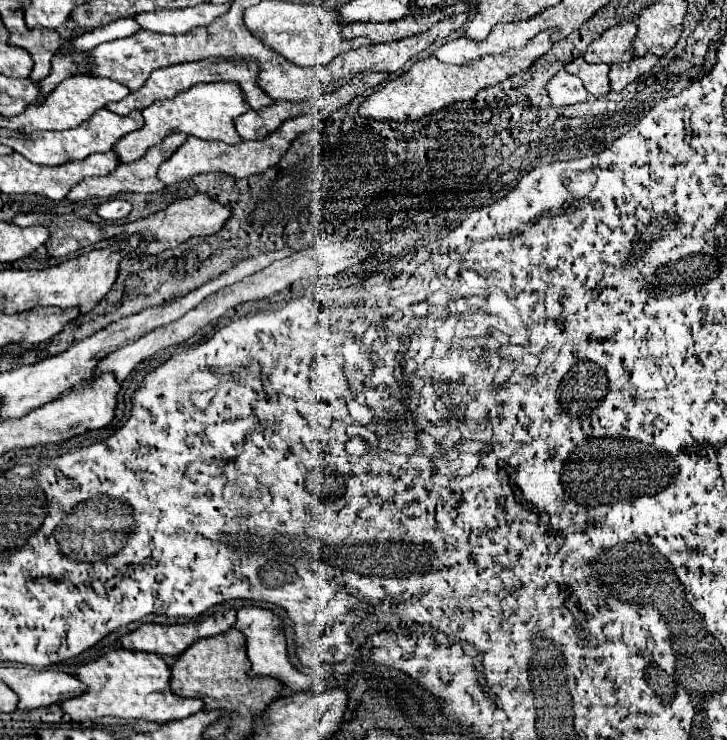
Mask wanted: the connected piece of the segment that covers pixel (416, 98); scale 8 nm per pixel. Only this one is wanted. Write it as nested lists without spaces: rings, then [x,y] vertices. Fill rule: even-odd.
[[[547,30],[539,32],[533,36],[523,48],[519,50],[507,50],[503,54],[491,54],[491,56],[481,56],[477,62],[467,64],[467,66],[453,66],[453,64],[443,64],[437,58],[425,58],[421,62],[415,62],[405,74],[393,78],[391,82],[383,84],[381,90],[373,92],[361,106],[359,114],[369,118],[369,120],[389,120],[389,122],[407,122],[407,120],[419,120],[435,110],[441,110],[453,102],[459,100],[471,100],[477,96],[479,90],[495,86],[509,76],[527,70],[539,56],[543,56],[549,48],[549,34]]]

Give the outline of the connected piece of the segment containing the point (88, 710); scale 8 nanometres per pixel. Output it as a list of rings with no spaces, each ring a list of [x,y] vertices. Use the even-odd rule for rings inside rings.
[[[111,650],[99,660],[83,664],[77,670],[77,678],[87,684],[87,692],[63,702],[63,710],[73,720],[95,720],[99,716],[117,718],[141,718],[149,722],[173,722],[187,718],[203,710],[199,698],[181,698],[169,688],[171,670],[157,654],[133,652],[133,650]]]

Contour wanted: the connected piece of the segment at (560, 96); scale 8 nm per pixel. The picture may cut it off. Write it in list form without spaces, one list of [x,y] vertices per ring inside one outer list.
[[[561,70],[551,78],[547,90],[549,90],[551,104],[555,108],[563,108],[587,100],[587,90],[581,84],[581,80],[577,76],[569,76],[565,70]]]

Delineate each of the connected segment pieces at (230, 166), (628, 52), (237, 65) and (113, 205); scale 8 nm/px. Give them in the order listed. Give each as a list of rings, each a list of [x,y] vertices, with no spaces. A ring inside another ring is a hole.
[[[321,114],[297,116],[297,118],[291,118],[285,124],[281,124],[279,130],[269,134],[265,140],[239,142],[235,146],[229,146],[223,142],[207,142],[207,140],[199,140],[195,136],[189,136],[175,150],[175,154],[159,166],[157,176],[165,186],[169,186],[169,184],[181,182],[193,174],[205,174],[205,172],[223,172],[223,174],[229,174],[233,178],[249,178],[253,174],[263,174],[265,170],[269,170],[271,166],[275,166],[279,162],[279,158],[287,152],[287,148],[291,146],[291,140],[295,136],[299,136],[301,132],[313,132],[317,128],[323,128],[323,120],[325,120],[325,116],[321,116]]]
[[[621,22],[609,30],[605,30],[597,40],[593,40],[583,54],[583,58],[591,64],[623,64],[633,60],[633,46],[631,38],[637,32],[637,26],[633,22]]]
[[[209,58],[209,60],[199,60],[199,62],[185,62],[185,64],[175,64],[175,66],[165,66],[165,68],[159,68],[155,72],[151,72],[151,76],[147,78],[147,82],[135,90],[135,92],[129,92],[121,102],[111,102],[107,104],[105,108],[119,114],[119,116],[129,116],[133,110],[143,110],[147,106],[151,106],[151,102],[155,100],[163,100],[163,98],[173,98],[175,94],[195,86],[195,84],[203,84],[203,82],[235,82],[239,84],[241,92],[243,92],[243,98],[245,102],[253,108],[253,110],[259,110],[263,106],[269,106],[273,100],[257,86],[257,61],[251,60],[215,60],[215,58]]]
[[[121,198],[107,200],[97,208],[97,214],[103,220],[121,220],[121,218],[125,218],[129,214],[129,202],[121,200]]]

